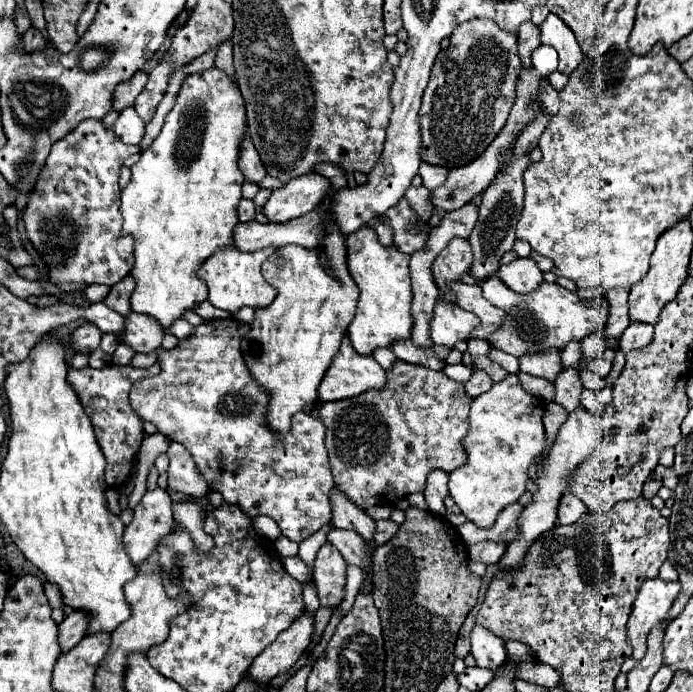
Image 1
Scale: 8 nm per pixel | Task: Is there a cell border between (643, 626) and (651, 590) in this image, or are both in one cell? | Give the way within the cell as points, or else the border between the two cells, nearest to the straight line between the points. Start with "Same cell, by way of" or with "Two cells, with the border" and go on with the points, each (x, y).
Same cell, by way of (646, 626)

